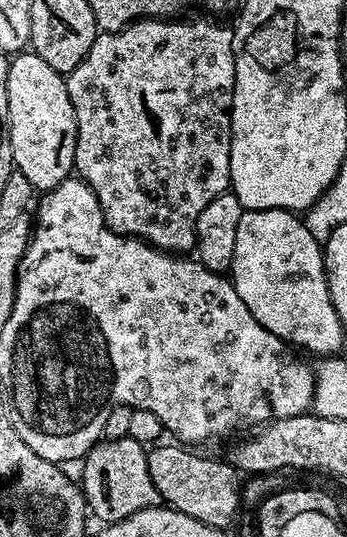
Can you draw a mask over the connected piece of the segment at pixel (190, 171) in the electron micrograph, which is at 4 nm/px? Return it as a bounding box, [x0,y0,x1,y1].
[66,18,236,254]

